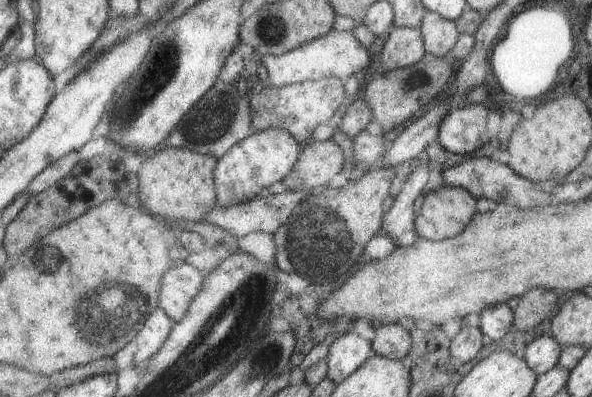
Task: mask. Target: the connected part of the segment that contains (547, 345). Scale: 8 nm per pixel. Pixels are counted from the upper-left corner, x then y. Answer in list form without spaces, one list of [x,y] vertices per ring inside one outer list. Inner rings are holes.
[[[551,335],[536,337],[525,348],[525,363],[538,375],[558,365],[562,345]]]

